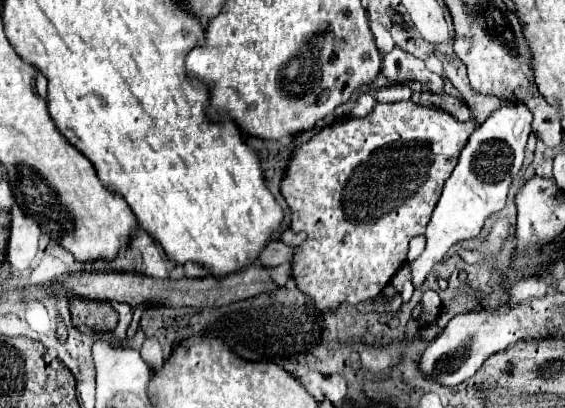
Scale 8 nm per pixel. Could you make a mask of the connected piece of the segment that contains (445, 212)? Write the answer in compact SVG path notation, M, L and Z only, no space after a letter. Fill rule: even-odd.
M507 105L495 111L469 137L465 149L459 155L459 163L455 165L451 177L445 181L441 199L427 225L425 231L427 247L415 261L409 261L411 283L415 287L421 287L427 281L435 265L445 259L453 243L459 243L467 237L477 237L485 219L505 207L513 175L519 173L525 159L525 145L529 133L531 133L531 111L525 105Z

